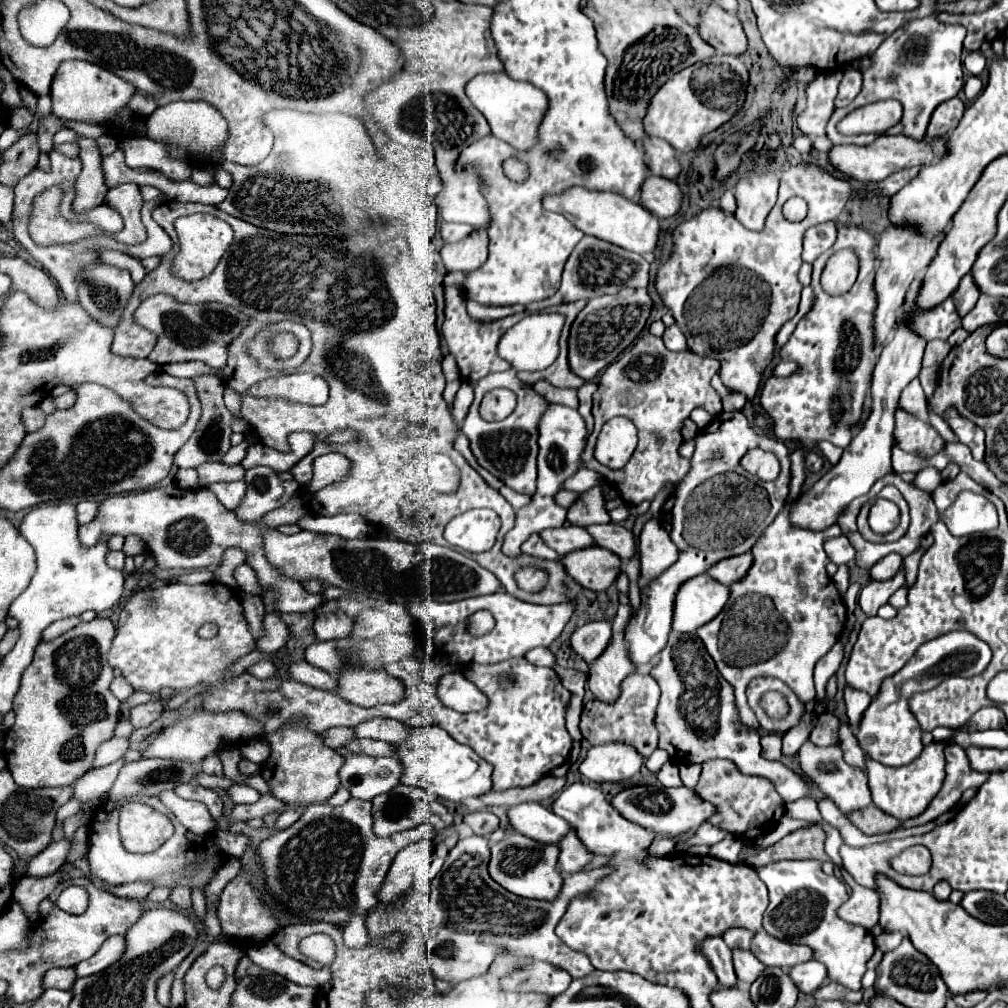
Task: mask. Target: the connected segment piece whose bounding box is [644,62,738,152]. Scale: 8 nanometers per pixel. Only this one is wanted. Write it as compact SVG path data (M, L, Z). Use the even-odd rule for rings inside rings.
M702 62L674 74L656 92L644 118L646 132L650 136L666 140L678 152L694 152L700 146L700 140L706 134L718 130L722 124L730 122L730 116L734 116L734 108L738 108L738 104L726 104L726 108L710 108L710 104L702 104L702 100L698 100L698 92L694 92L694 84L690 84L690 80L694 80L694 68L702 68Z

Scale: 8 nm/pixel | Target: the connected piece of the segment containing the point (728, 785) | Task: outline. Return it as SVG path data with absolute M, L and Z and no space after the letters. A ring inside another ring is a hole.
M730 760L704 762L700 780L694 790L700 794L700 798L716 804L718 814L710 818L710 822L732 834L738 834L740 838L756 840L766 830L774 828L784 814L784 800L776 794L774 784L762 776L746 776L738 772L738 768L730 764ZM744 832L752 832L752 834L744 834Z

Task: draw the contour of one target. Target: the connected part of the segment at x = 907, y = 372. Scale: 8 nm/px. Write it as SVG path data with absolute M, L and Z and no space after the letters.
M902 324L894 330L894 336L888 344L884 344L878 364L874 368L872 378L872 410L868 420L852 438L850 446L844 450L840 462L832 466L808 492L804 492L794 508L792 508L792 522L808 528L808 530L824 530L838 522L838 516L848 508L848 504L868 494L876 480L894 472L890 464L892 446L894 446L894 416L900 408L900 392L920 374L922 370L922 356L924 356L926 342L918 338L910 328L902 328Z

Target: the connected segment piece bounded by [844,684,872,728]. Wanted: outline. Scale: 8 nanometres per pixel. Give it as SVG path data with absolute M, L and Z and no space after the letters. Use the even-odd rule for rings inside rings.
M846 684L846 690L844 690L844 700L846 700L846 714L850 718L850 726L858 726L860 724L860 718L864 714L864 710L870 706L872 698L866 694L866 692L856 692L854 688L850 688Z

